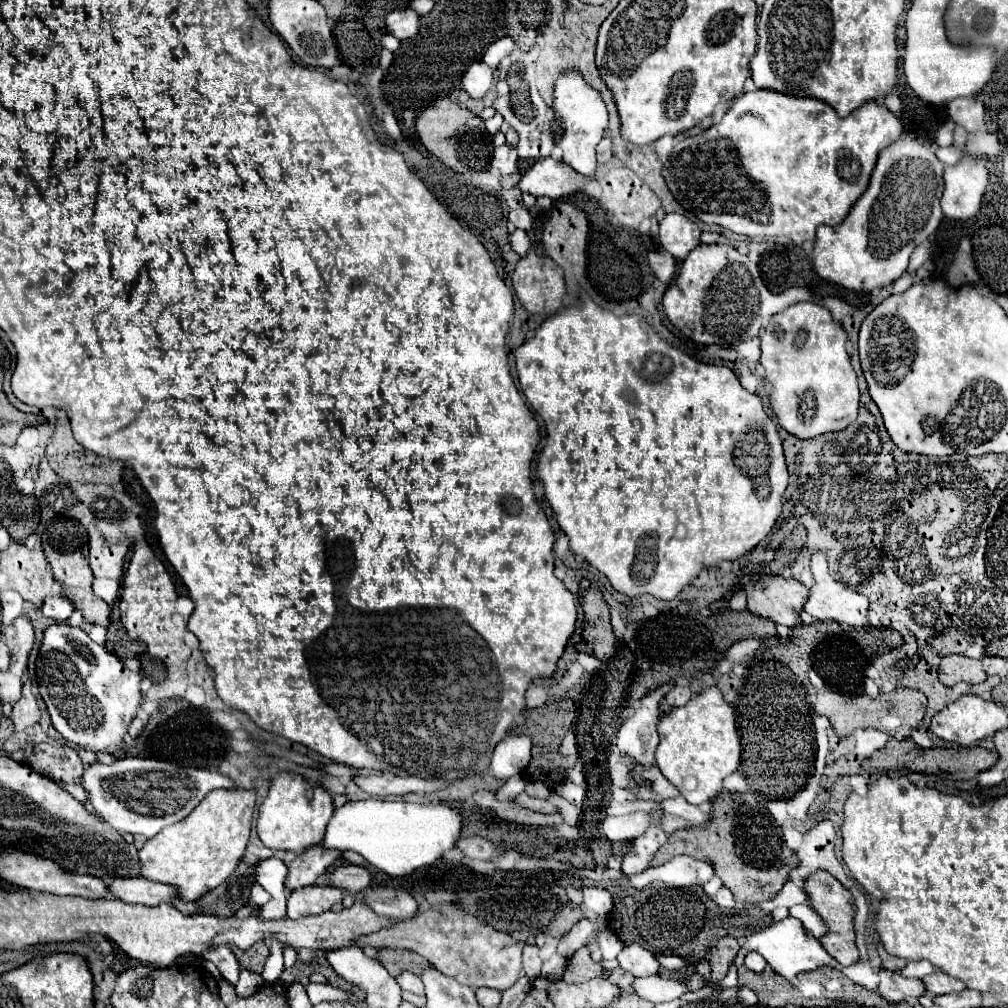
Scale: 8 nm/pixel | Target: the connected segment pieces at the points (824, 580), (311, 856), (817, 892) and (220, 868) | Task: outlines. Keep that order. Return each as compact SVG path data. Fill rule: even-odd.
M816 553L812 555L812 561L810 561L810 569L814 573L814 587L810 591L810 599L806 601L806 611L818 619L818 621L838 621L838 623L844 623L848 627L854 627L854 629L868 629L868 597L858 593L858 591L852 591L850 587L834 581L828 573L828 563L826 563L826 555L824 553Z
M322 845L296 855L296 859L288 865L288 875L284 879L284 885L288 889L312 885L318 875L326 873L336 863L338 857L340 857L340 851L324 851ZM292 883L298 883L298 885L292 885Z
M818 871L814 873L808 881L806 881L806 891L810 895L812 907L820 913L820 917L826 921L828 925L828 935L822 939L822 947L844 967L854 965L856 961L860 961L860 951L854 943L856 939L856 931L854 931L854 913L856 913L856 905L852 899L852 893L848 889L844 889L844 885L840 885L840 881L836 881L830 873L826 871Z
M252 789L208 793L200 805L182 821L164 827L156 837L138 849L140 875L176 887L178 899L196 901L204 893L224 883L240 863L250 837L256 793Z

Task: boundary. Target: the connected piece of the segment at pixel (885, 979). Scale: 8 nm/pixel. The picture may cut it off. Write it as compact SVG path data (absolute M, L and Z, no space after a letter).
M888 969L880 971L880 989L878 993L890 1001L890 1003L900 1003L906 1001L908 997L920 997L926 993L926 985L916 979L906 979L900 973L892 973Z

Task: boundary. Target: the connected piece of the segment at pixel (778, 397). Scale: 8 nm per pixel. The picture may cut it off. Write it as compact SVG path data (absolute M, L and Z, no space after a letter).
M796 303L776 313L764 327L762 357L766 381L772 385L770 409L780 427L806 441L830 431L842 431L858 417L858 381L846 353L846 331L832 321L828 309L816 303Z

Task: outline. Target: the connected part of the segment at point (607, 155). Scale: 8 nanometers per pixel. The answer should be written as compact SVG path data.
M604 137L604 139L598 143L596 153L598 153L598 161L600 161L600 163L606 163L606 161L612 159L612 149L610 149L610 139L608 139L608 137Z

